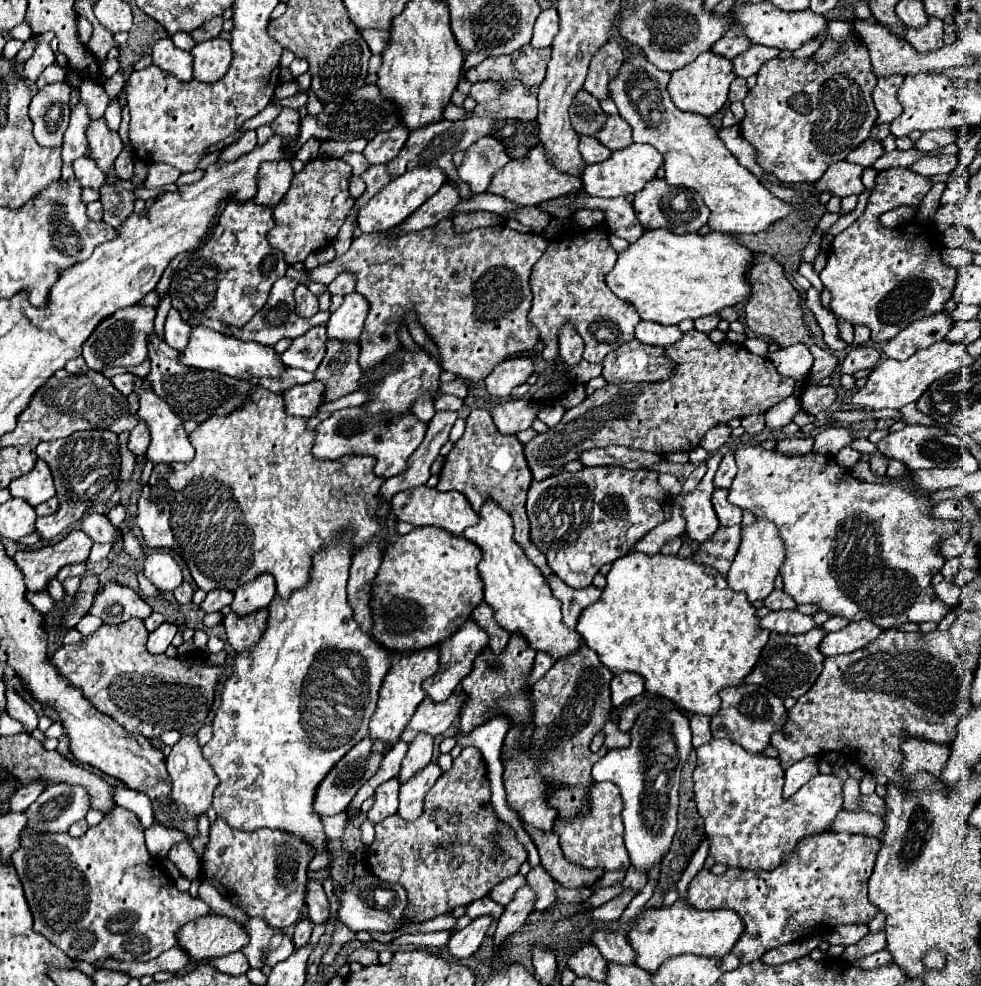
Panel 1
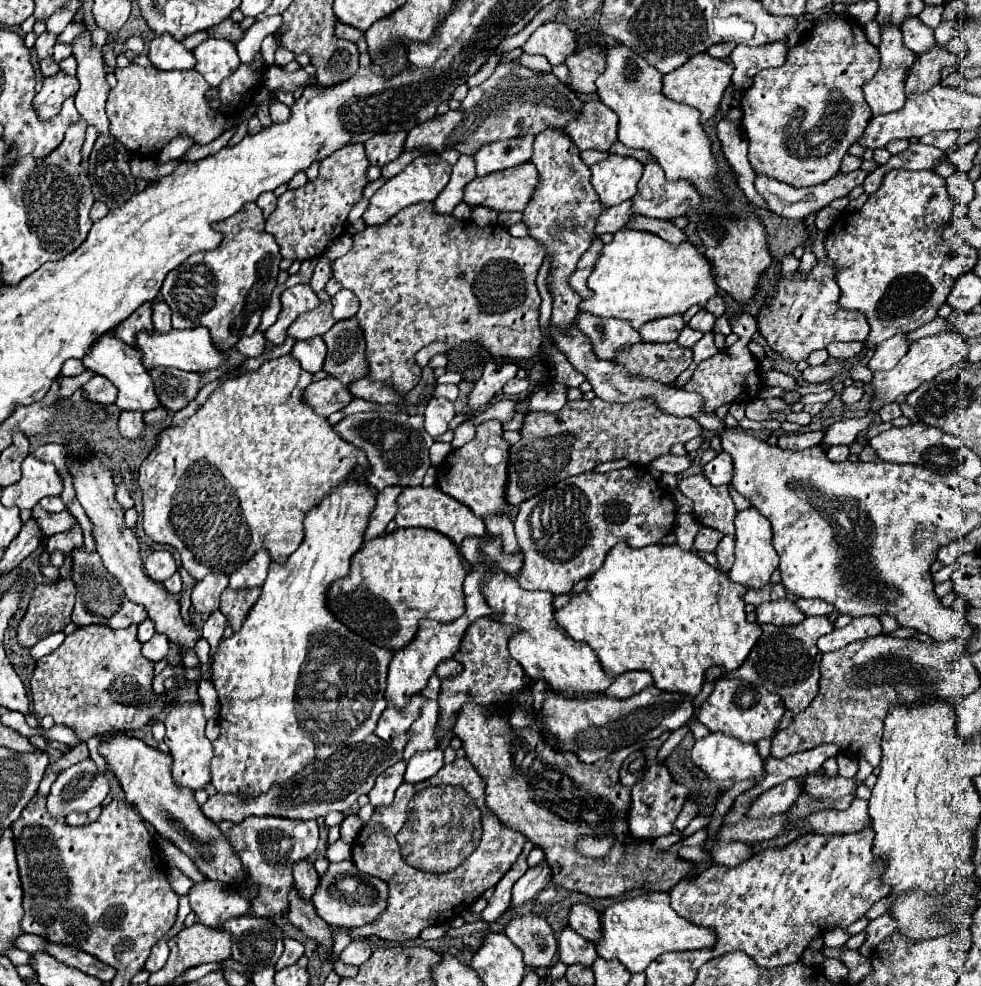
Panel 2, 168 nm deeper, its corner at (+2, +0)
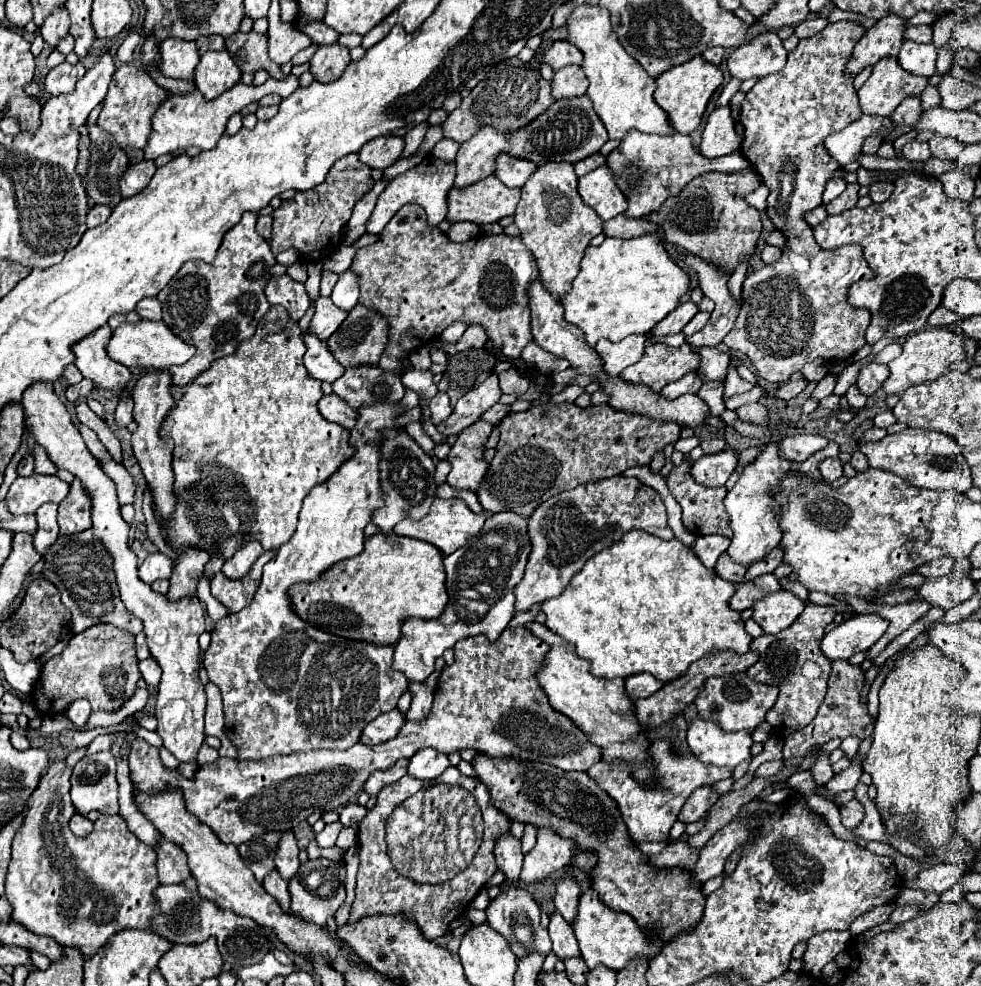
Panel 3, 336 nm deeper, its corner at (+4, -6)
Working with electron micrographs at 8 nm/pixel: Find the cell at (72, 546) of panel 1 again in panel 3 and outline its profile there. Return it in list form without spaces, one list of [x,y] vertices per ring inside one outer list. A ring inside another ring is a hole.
[[[78,480],[72,482],[70,494],[58,508],[58,526],[60,536],[80,534],[90,528],[90,500]]]

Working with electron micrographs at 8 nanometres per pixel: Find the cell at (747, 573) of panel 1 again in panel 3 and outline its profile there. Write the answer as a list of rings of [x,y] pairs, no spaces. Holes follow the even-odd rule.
[[[768,444],[764,452],[744,468],[744,472],[740,474],[740,480],[724,498],[724,506],[730,514],[730,528],[734,534],[728,554],[730,558],[734,558],[734,562],[748,568],[754,562],[762,560],[780,544],[782,532],[778,528],[778,516],[776,516],[778,506],[772,500],[772,494],[774,490],[778,490],[778,480],[790,468],[792,468],[792,462],[778,456],[778,444]]]

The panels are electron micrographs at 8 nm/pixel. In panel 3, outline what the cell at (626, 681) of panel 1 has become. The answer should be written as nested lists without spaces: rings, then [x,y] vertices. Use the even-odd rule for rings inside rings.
[[[642,672],[642,674],[634,674],[634,676],[630,676],[630,678],[626,680],[626,694],[628,694],[628,698],[630,698],[632,702],[636,702],[636,700],[640,700],[640,698],[646,698],[646,696],[654,694],[654,692],[660,690],[662,686],[664,686],[664,684],[658,682],[652,674]]]

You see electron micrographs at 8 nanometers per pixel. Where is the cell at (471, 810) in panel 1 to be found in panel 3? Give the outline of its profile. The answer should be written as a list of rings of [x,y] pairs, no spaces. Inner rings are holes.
[[[456,766],[446,768],[446,772],[433,782],[444,782],[444,784],[458,784],[460,788],[468,790],[484,816],[484,840],[482,846],[478,848],[472,864],[460,872],[456,878],[446,880],[442,884],[418,884],[402,874],[398,874],[386,854],[386,842],[384,842],[384,828],[388,818],[392,816],[394,808],[400,806],[406,798],[414,796],[422,786],[415,786],[415,778],[406,774],[398,782],[392,786],[386,786],[380,794],[378,794],[378,802],[372,810],[368,810],[368,814],[364,816],[364,820],[358,826],[358,846],[360,846],[360,870],[358,870],[358,882],[356,882],[356,900],[352,904],[352,912],[350,912],[350,924],[358,922],[360,918],[366,916],[374,916],[374,914],[402,914],[408,920],[414,920],[416,926],[420,928],[422,936],[428,940],[436,940],[440,936],[444,936],[444,932],[448,930],[450,922],[460,918],[466,908],[470,906],[470,902],[474,900],[474,896],[484,888],[484,884],[494,876],[494,872],[498,870],[496,862],[494,862],[494,842],[502,836],[502,834],[510,834],[510,826],[512,822],[492,806],[490,802],[490,794],[488,788],[484,784],[480,784],[476,778],[466,778],[460,770],[456,770]]]

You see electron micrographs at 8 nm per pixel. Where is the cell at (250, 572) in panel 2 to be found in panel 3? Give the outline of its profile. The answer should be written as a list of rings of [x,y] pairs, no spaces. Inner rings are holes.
[[[248,542],[244,548],[240,548],[234,558],[230,558],[228,562],[224,562],[222,572],[226,574],[226,578],[242,578],[242,574],[250,572],[250,566],[260,558],[260,554],[264,552],[260,542]]]

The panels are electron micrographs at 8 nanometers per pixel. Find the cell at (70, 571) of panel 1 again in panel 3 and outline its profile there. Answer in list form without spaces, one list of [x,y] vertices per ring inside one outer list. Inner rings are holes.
[[[44,504],[40,510],[36,510],[38,516],[38,532],[34,534],[34,548],[38,554],[46,554],[46,546],[58,538],[58,504]]]

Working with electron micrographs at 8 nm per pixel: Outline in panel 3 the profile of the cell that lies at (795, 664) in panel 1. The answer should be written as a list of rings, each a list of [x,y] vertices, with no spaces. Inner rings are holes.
[[[808,604],[796,622],[778,632],[762,634],[752,642],[752,650],[758,654],[758,662],[746,670],[756,682],[766,682],[768,686],[778,686],[780,694],[774,708],[766,714],[766,722],[776,728],[776,734],[788,736],[794,730],[802,730],[812,722],[820,704],[826,696],[826,682],[832,670],[830,660],[820,652],[818,644],[824,636],[824,626],[834,620],[834,610],[828,606]]]

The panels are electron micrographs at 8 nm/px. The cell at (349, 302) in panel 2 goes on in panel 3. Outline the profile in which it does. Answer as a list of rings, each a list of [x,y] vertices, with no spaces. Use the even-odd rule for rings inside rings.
[[[346,270],[340,274],[340,280],[336,282],[330,298],[332,298],[334,306],[342,308],[344,312],[350,312],[358,304],[358,294],[360,294],[358,278],[350,270]]]

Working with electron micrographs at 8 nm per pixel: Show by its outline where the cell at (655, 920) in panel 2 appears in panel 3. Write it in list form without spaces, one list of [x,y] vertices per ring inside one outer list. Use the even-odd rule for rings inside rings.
[[[588,890],[580,896],[578,918],[572,924],[572,928],[574,928],[582,958],[588,964],[588,968],[604,964],[612,970],[624,970],[632,960],[650,962],[664,948],[664,940],[658,934],[638,926],[630,914],[618,912],[618,910],[612,910],[612,908],[604,906],[598,900],[598,894],[594,890]]]

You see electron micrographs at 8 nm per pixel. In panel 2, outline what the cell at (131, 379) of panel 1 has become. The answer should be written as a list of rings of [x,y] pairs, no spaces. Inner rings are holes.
[[[92,376],[84,386],[84,396],[90,398],[92,402],[100,402],[100,404],[114,404],[116,400],[116,388],[114,384],[108,384],[108,380],[104,380],[104,376]]]

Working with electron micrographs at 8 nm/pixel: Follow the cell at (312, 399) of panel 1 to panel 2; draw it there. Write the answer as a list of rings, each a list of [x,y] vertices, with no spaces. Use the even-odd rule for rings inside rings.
[[[330,376],[324,380],[312,382],[304,392],[304,400],[308,402],[308,406],[314,408],[316,414],[330,416],[332,412],[338,412],[344,406],[348,406],[352,396],[340,380]]]

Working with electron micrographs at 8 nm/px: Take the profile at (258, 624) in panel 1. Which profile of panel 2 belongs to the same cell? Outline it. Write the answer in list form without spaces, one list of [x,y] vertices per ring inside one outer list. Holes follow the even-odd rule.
[[[226,588],[220,596],[220,612],[228,618],[232,628],[240,628],[248,608],[256,604],[260,596],[260,588],[244,588],[244,590],[230,590]]]

